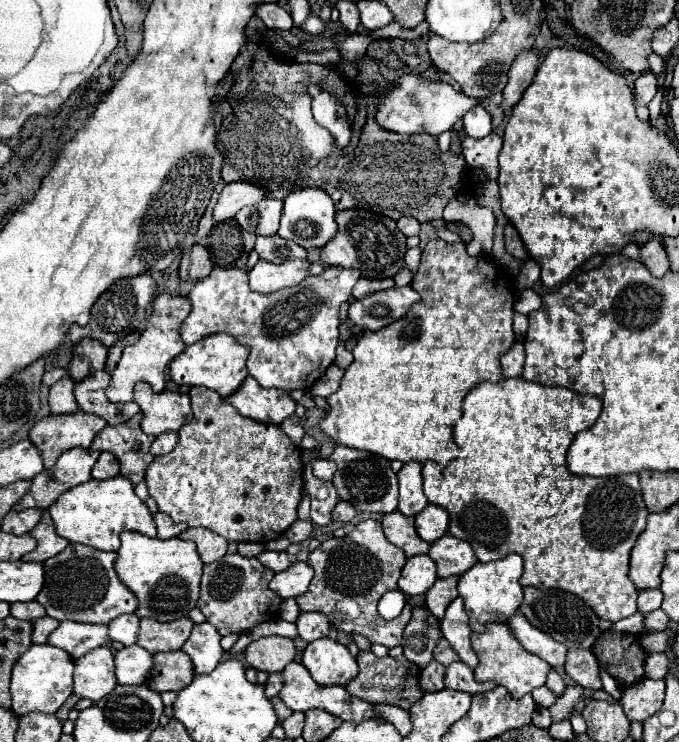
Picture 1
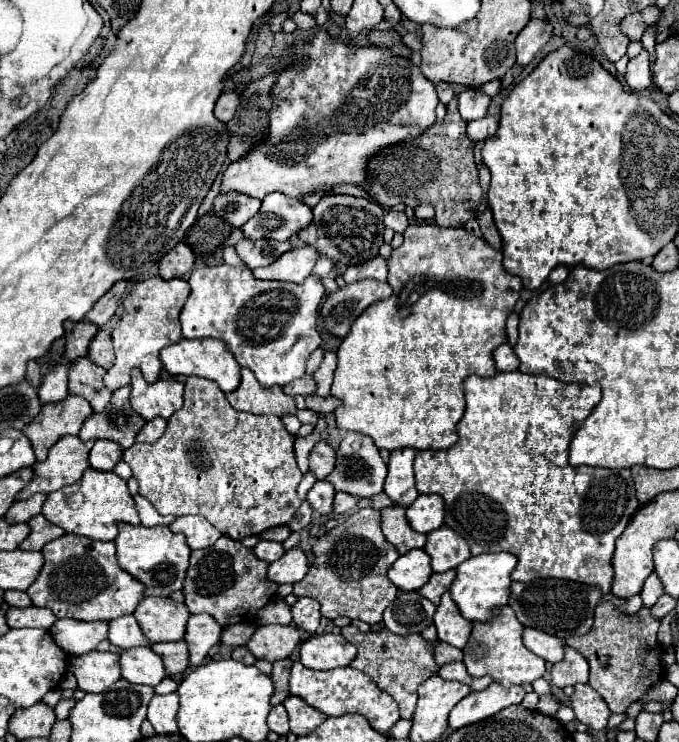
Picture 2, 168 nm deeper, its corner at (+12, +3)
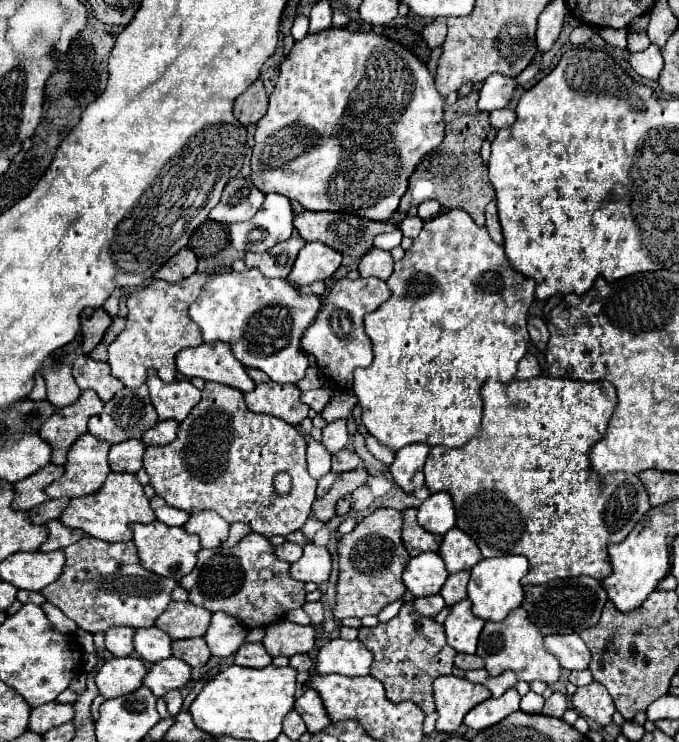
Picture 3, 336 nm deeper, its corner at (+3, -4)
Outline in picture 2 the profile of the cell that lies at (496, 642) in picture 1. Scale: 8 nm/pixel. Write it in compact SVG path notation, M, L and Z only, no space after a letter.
M506 605L500 611L500 617L496 617L496 621L488 621L488 623L476 621L472 627L470 639L464 647L464 663L468 667L468 673L474 677L492 675L494 681L506 679L516 685L532 683L532 681L540 679L546 671L546 667L544 667L546 661L524 647L522 631L524 631L524 625L516 619L510 605Z

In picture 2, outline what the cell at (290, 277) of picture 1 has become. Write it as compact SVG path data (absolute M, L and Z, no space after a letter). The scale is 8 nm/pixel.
M304 245L304 247L294 247L288 253L284 253L278 261L274 261L268 267L258 267L252 269L256 279L274 279L274 281L288 281L288 283L302 283L314 263L318 261L320 253L316 247L312 245Z

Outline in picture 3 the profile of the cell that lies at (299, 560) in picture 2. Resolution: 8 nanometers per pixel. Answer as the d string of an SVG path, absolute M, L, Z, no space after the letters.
M307 544L303 546L303 556L291 564L291 576L299 582L323 584L331 572L331 556L327 548Z

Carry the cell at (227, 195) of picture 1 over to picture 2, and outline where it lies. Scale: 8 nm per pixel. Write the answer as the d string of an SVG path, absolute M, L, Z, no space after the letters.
M320 29L286 49L284 55L288 61L278 69L276 83L270 87L272 109L268 111L268 135L242 159L228 165L220 193L238 191L262 199L274 191L288 193L288 197L304 197L318 191L328 193L342 185L366 187L368 161L376 153L384 147L420 137L436 121L438 95L434 85L410 59L396 57L386 47L364 47L356 41L334 39L328 31Z

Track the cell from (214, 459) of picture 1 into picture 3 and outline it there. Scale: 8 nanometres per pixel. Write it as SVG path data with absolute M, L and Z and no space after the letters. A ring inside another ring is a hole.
M205 382L203 398L179 424L177 438L167 446L145 448L143 468L149 474L149 484L155 488L155 494L163 498L169 506L185 510L189 514L213 510L229 524L243 522L253 532L271 538L287 536L295 530L301 530L301 526L309 518L317 482L307 472L305 450L307 450L305 440L297 434L297 430L291 424L269 414L249 412L245 408L243 394L231 386ZM281 472L287 472L291 476L291 490L287 494L279 494L275 490L275 476Z

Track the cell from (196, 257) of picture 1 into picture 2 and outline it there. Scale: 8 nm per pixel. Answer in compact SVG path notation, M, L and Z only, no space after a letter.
M178 243L172 251L168 251L160 263L160 277L162 279L176 279L176 277L184 277L186 273L190 273L194 269L194 253L186 243Z

